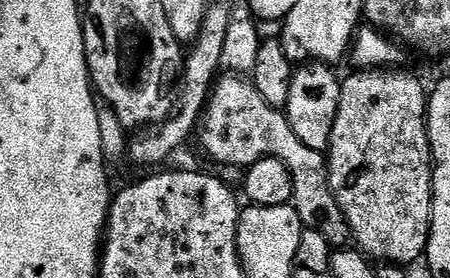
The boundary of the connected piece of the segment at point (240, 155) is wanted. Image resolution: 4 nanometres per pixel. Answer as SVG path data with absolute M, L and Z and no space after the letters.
M232 72L218 77L213 92L210 95L203 115L203 121L199 126L199 138L201 134L201 146L209 158L214 158L219 167L248 168L253 166L260 158L274 158L283 164L287 164L287 172L291 172L293 181L292 205L295 212L299 212L299 220L302 227L310 232L319 232L323 240L334 248L345 248L350 245L351 235L349 225L343 216L343 208L339 208L339 200L331 192L329 183L329 164L326 155L319 150L307 148L295 132L291 132L291 124L285 118L284 110L271 108L263 96L259 96L259 88L255 88L248 77L238 76Z

